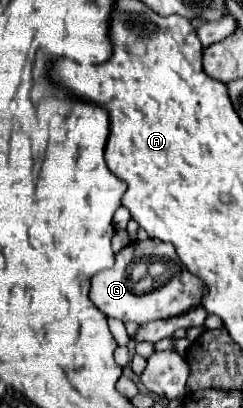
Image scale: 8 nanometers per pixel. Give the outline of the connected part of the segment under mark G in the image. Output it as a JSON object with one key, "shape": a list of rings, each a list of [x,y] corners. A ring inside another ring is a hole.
{"shape":[[[148,238],[144,242],[130,242],[116,254],[114,260],[116,262],[110,270],[102,270],[92,276],[90,298],[106,316],[118,318],[122,322],[144,324],[150,320],[182,316],[198,308],[208,292],[206,284],[202,284],[200,278],[196,278],[188,272],[186,266],[182,266],[182,260],[178,258],[174,246],[162,240]]]}

